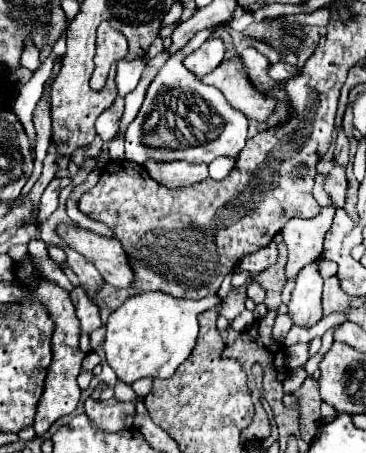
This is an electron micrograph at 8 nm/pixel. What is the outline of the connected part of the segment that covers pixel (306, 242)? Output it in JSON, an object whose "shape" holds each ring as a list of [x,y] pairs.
{"shape":[[[329,204],[321,210],[319,216],[315,216],[311,220],[293,218],[291,222],[287,222],[283,226],[281,236],[289,248],[289,260],[285,266],[287,280],[293,280],[305,264],[309,264],[317,256],[321,256],[323,240],[325,240],[327,230],[331,228],[335,212],[337,212],[335,204]]]}

